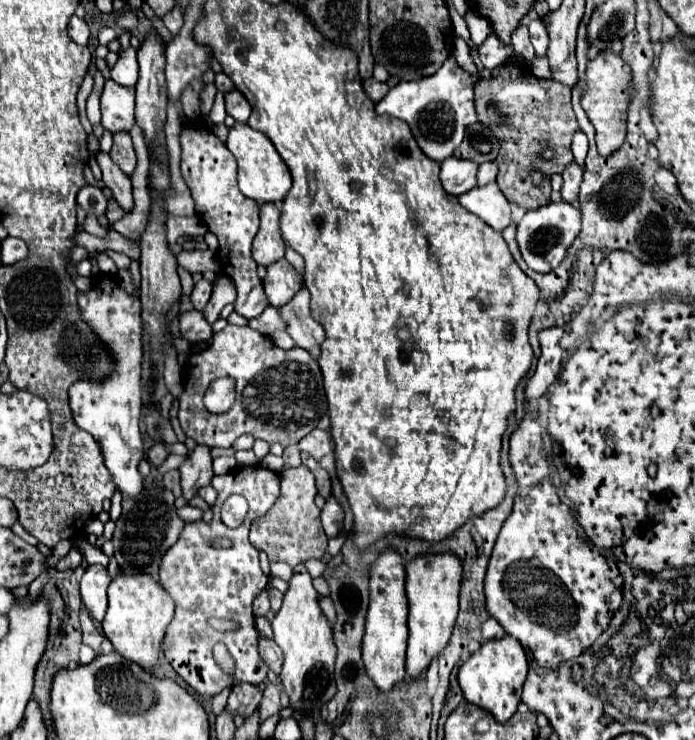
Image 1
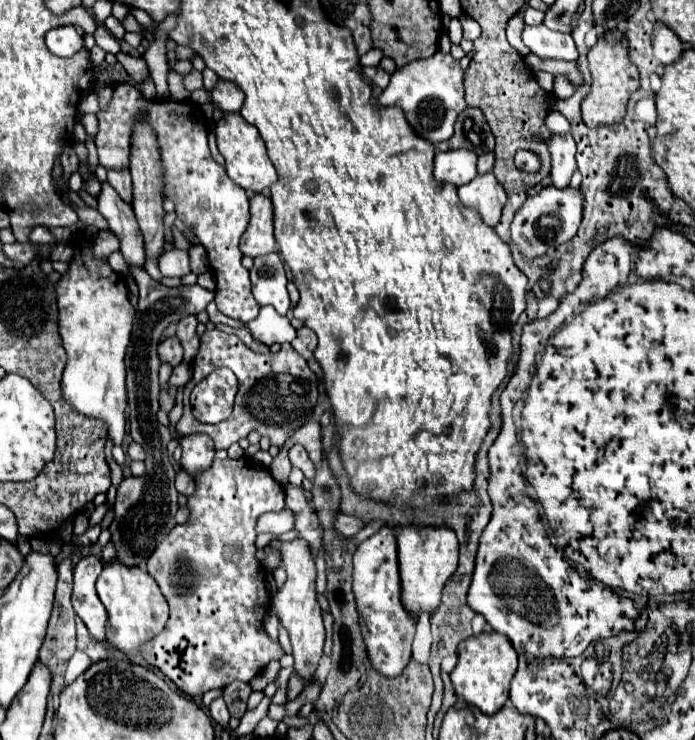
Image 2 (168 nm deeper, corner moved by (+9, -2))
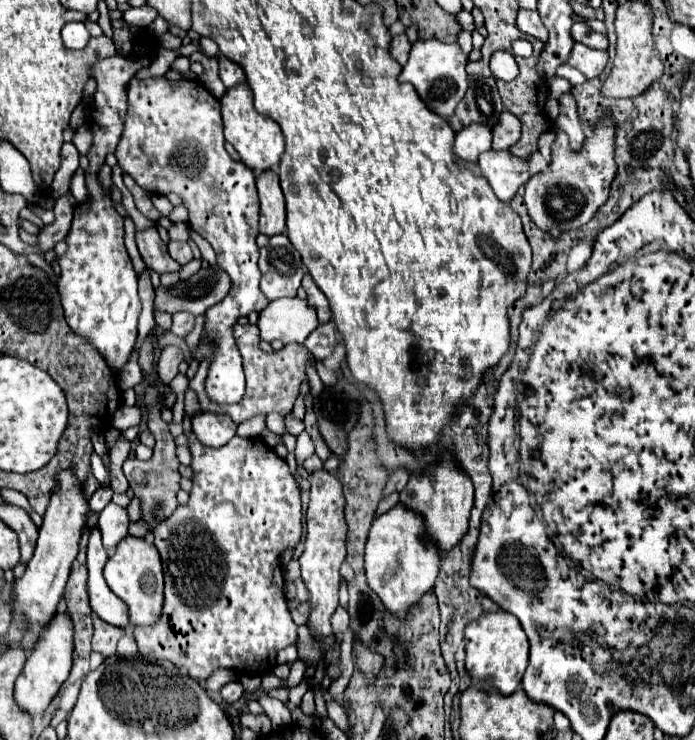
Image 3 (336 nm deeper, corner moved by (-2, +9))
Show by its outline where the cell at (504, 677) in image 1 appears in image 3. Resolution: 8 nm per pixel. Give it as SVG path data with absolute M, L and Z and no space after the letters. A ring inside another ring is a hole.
M505 610L481 614L465 628L465 650L465 666L475 682L491 680L491 684L495 684L495 688L499 688L503 694L517 690L529 662L529 641L515 616L507 614Z

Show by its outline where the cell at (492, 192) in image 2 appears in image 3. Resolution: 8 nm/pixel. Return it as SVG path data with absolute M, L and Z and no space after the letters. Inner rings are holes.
M507 150L483 152L483 156L479 156L479 166L501 202L511 202L519 186L523 186L531 176L527 160L513 156Z

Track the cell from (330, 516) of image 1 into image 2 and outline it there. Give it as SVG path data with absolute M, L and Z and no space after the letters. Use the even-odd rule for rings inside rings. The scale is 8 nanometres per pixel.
M340 513L340 515L336 515L334 519L336 519L336 521L334 521L334 529L340 531L340 533L344 533L344 535L354 535L354 533L360 531L360 523L358 523L356 517L342 515L342 513Z

